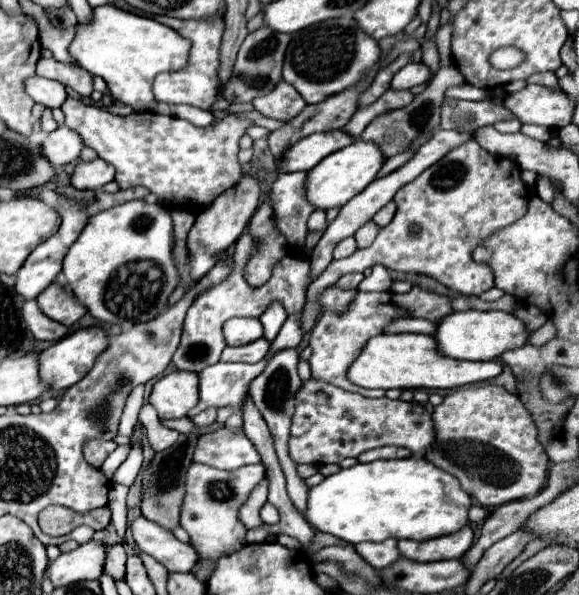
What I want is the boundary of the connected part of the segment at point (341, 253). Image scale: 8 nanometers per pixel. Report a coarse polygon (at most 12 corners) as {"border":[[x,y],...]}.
{"border":[[354,238],[338,242],[334,260],[346,258],[358,250]]}

